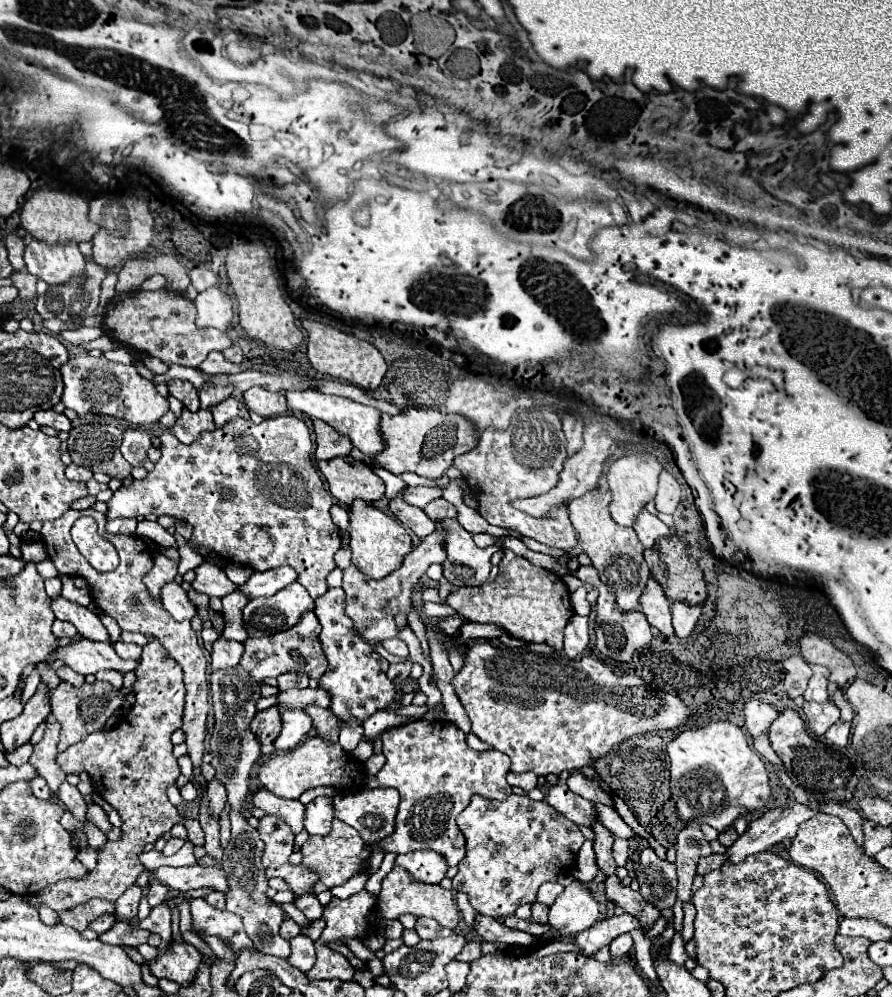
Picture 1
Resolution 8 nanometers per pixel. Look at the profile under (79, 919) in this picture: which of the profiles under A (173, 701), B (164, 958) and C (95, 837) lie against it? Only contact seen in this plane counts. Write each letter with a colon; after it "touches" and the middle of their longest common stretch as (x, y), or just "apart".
A: touches (86, 902)
B: apart
C: apart

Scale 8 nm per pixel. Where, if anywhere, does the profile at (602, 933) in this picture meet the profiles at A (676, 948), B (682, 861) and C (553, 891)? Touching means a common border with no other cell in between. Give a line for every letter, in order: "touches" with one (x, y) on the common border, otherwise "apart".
A: apart
B: apart
C: apart

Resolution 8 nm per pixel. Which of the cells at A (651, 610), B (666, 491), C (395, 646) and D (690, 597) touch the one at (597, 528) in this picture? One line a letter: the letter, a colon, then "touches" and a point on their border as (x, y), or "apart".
A: touches (642, 592)
B: apart
C: apart
D: touches (646, 562)

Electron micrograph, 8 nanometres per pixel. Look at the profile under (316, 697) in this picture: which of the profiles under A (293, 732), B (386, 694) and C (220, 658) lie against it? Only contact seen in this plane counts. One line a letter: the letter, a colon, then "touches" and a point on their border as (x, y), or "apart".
A: touches (293, 708)
B: touches (328, 693)
C: apart

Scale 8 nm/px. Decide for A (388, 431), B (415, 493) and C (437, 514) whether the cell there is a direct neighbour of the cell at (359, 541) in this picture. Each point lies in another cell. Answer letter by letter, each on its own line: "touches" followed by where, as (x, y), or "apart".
A: apart
B: apart
C: apart

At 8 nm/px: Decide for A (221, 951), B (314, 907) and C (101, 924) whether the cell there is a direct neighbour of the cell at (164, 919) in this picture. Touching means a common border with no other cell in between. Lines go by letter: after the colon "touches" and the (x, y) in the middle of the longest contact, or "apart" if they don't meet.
A: apart
B: apart
C: apart

